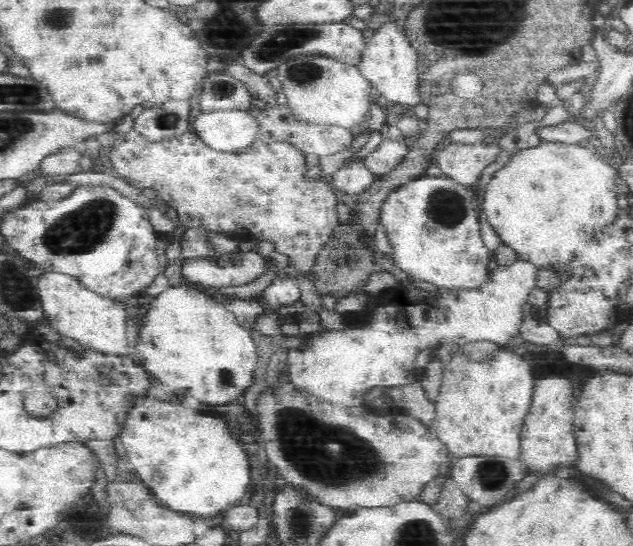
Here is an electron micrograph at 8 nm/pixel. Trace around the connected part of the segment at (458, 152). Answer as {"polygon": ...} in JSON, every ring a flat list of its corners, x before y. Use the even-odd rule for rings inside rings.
{"polygon":[[486,141,472,146,449,144,436,153,434,162,448,178,474,189,482,170,498,155,498,147,492,143]]}

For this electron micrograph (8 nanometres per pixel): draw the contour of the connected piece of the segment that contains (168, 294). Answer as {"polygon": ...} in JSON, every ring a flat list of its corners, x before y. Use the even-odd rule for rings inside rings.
{"polygon":[[168,287,150,305,144,316,142,329,134,344,134,358,152,374,165,388,178,394,196,396,204,404,222,406,236,402,237,396,243,395,256,381,259,374,256,368,258,354,251,334,238,323,234,314,226,306,211,300,208,296,187,290,186,288]]}

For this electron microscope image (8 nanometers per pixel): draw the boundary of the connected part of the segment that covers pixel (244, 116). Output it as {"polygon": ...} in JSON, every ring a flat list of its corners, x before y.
{"polygon":[[220,109,202,112,194,120,196,134,220,152,236,152,257,138,254,111]]}

